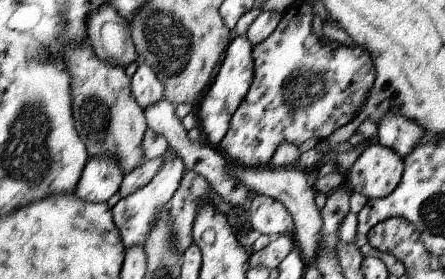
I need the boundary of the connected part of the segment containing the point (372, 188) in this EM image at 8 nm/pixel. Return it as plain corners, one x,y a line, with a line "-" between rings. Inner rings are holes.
372,141
367,143
345,177
355,192
374,200
391,194
400,183
402,174
403,158
392,148

